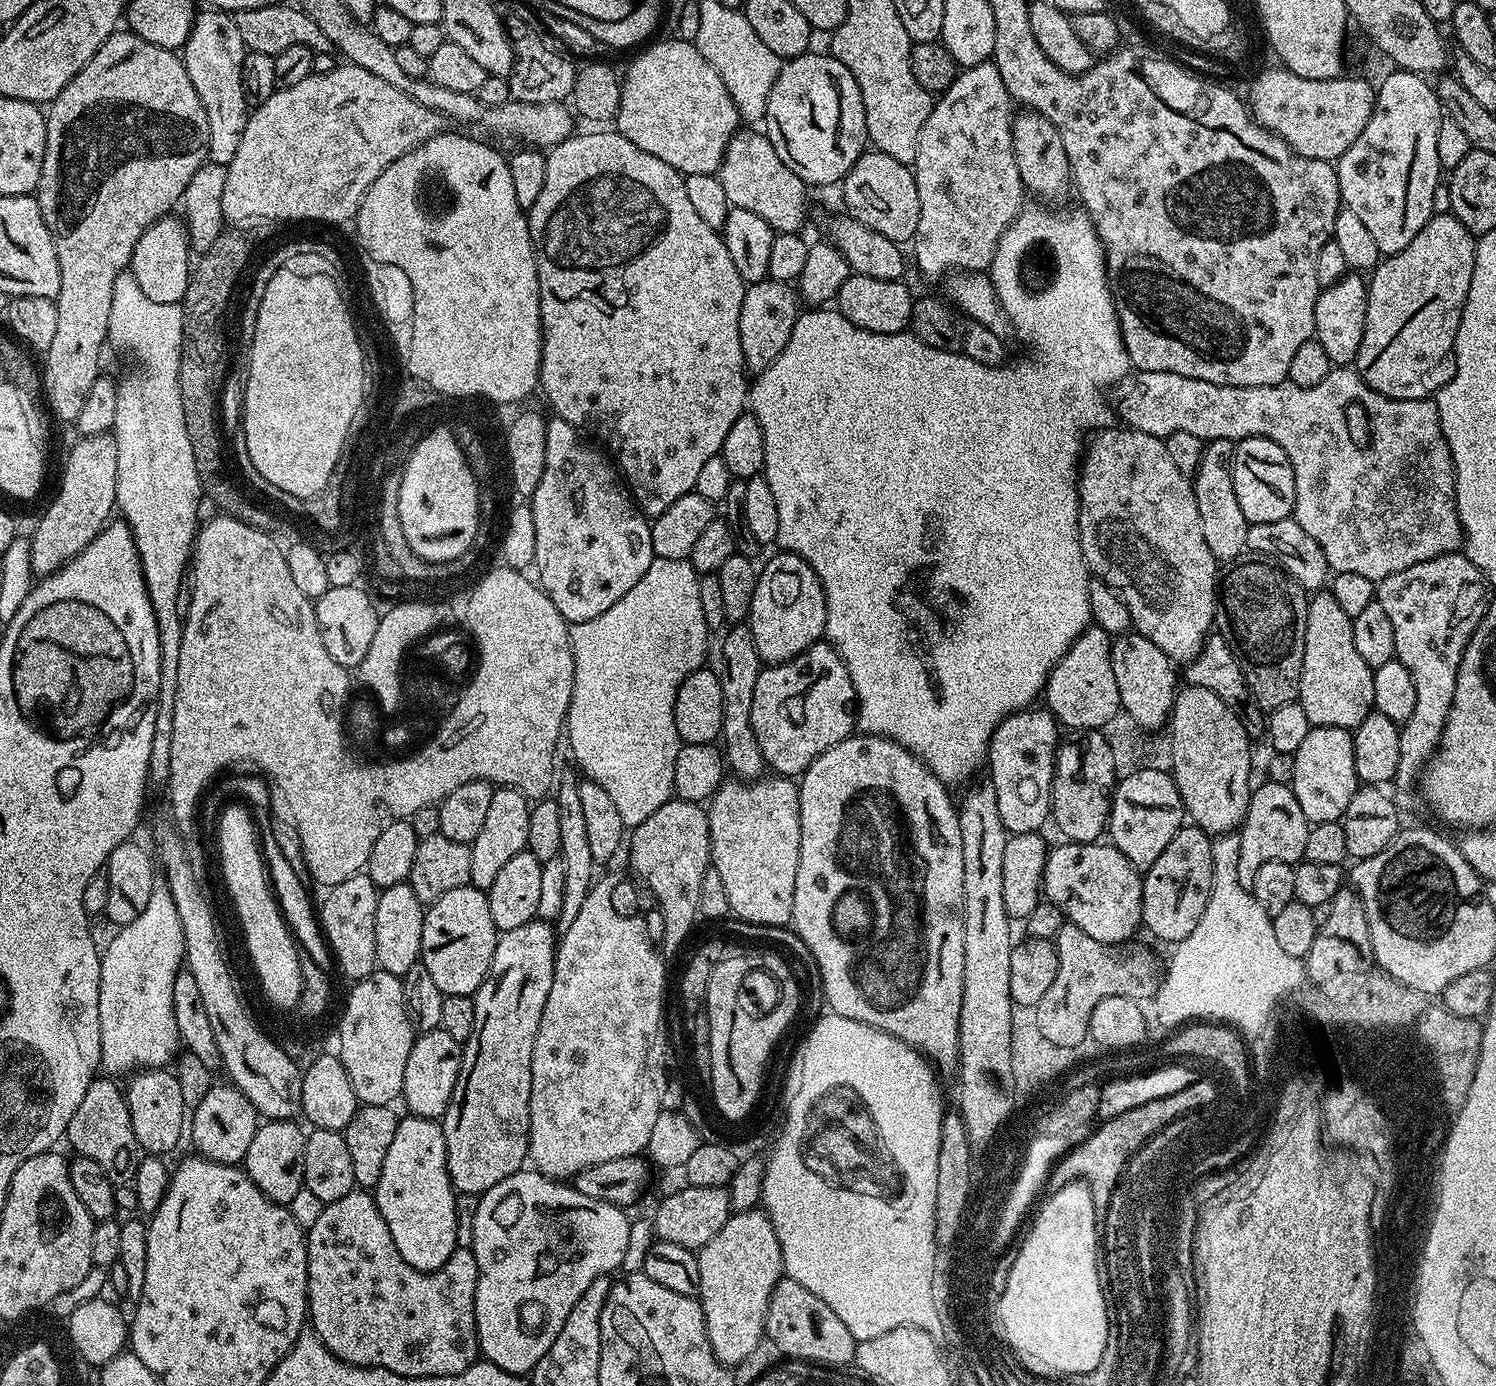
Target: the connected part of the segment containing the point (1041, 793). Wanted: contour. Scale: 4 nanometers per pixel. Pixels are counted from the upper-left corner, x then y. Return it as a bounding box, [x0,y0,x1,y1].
[986,706,1062,834]

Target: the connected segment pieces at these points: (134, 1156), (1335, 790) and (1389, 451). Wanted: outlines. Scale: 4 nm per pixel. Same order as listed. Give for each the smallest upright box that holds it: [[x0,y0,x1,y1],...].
[[66,1078,142,1185],[1291,726,1358,825],[1114,366,1462,582]]

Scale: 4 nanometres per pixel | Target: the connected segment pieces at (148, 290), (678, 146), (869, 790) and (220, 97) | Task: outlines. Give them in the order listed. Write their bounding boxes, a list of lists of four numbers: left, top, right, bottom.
[[130,214,190,301],[615,39,741,176],[791,734,966,1073],[182,8,250,166]]

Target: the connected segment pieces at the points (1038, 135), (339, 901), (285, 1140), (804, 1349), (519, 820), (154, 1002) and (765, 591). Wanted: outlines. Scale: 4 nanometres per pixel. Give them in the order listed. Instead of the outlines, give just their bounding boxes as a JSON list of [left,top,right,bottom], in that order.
[[1012,110,1073,206],[318,874,380,981],[242,1120,305,1205],[764,1279,857,1364],[470,786,531,890],[98,878,185,1074],[746,550,826,665]]

